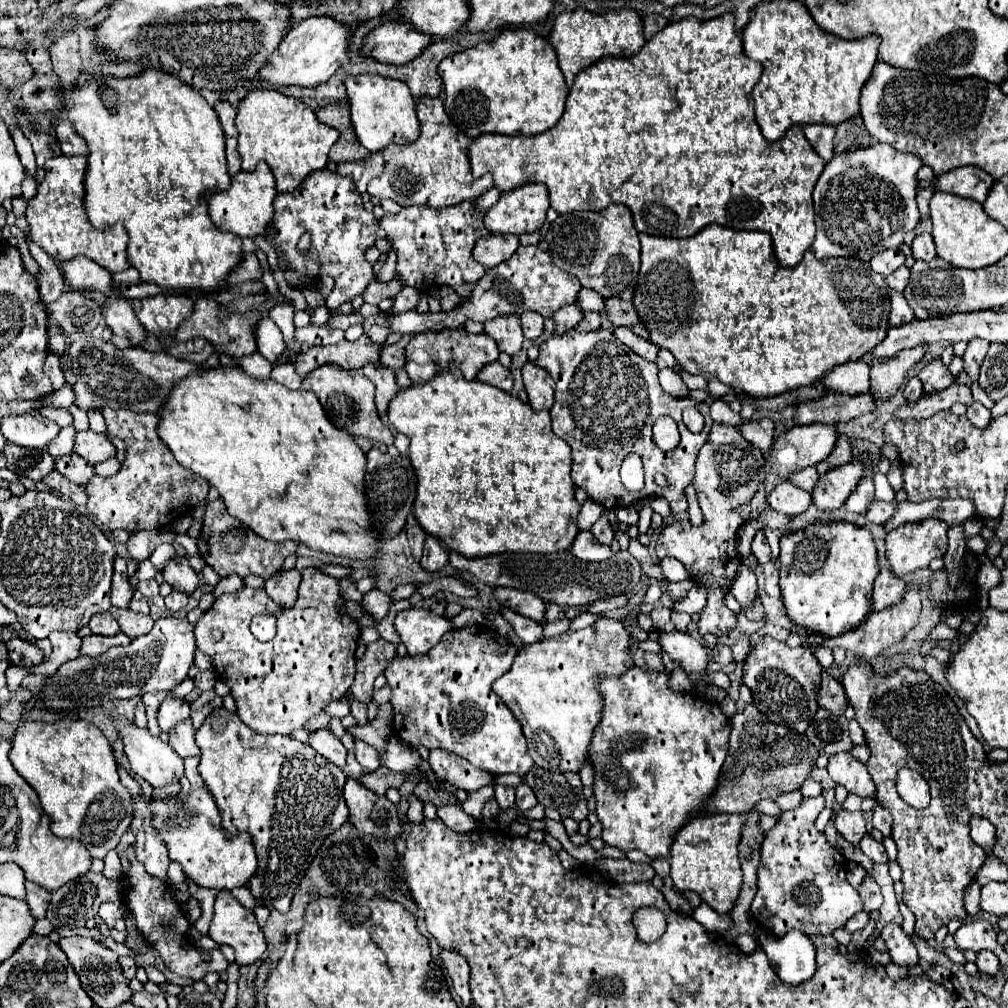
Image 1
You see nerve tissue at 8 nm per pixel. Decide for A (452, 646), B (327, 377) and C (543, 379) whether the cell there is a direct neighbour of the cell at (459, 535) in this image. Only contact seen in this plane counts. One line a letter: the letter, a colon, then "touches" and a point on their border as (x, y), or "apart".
A: apart
B: touches (390, 426)
C: touches (536, 410)

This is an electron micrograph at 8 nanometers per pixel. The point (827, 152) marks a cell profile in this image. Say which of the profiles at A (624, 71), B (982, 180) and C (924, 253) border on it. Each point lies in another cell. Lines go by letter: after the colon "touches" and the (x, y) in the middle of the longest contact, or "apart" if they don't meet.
A: touches (812, 146)
B: apart
C: apart

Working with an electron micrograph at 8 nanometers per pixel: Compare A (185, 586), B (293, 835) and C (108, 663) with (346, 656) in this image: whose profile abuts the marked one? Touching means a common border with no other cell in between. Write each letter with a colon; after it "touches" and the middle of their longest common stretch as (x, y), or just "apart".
A: apart
B: touches (258, 730)
C: touches (195, 637)

